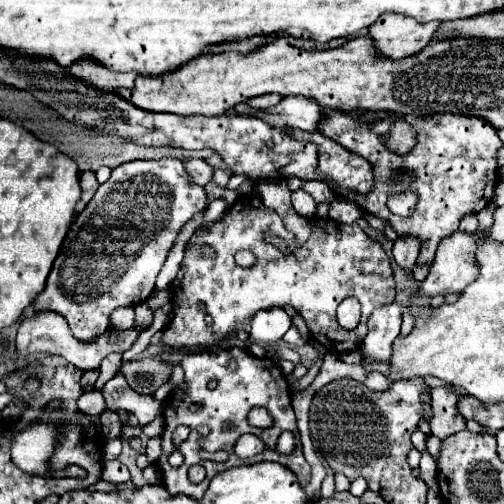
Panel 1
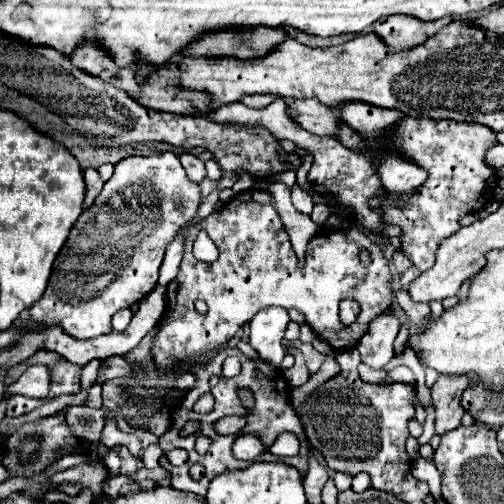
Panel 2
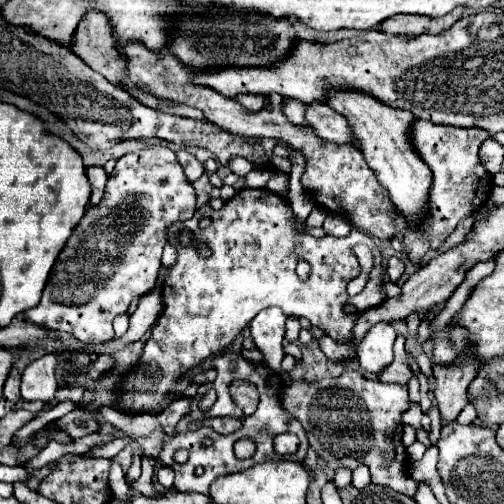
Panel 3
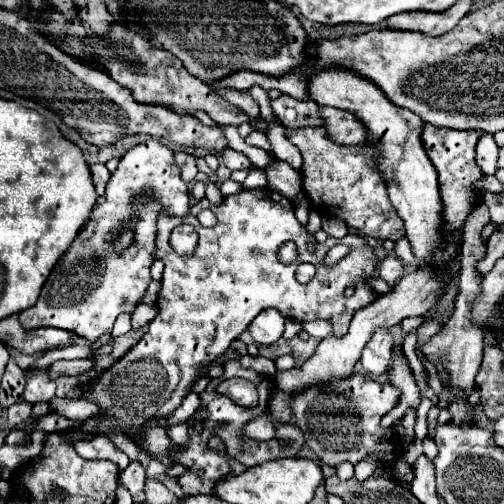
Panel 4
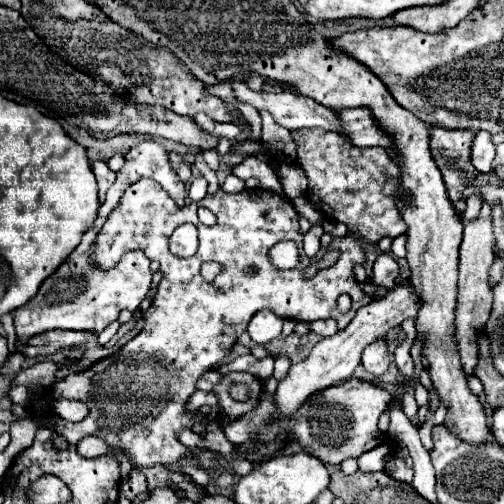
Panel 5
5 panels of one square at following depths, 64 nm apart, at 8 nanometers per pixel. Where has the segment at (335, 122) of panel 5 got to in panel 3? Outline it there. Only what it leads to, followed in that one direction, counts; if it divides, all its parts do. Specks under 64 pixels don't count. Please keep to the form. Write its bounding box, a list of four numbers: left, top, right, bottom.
[282,98,308,126]

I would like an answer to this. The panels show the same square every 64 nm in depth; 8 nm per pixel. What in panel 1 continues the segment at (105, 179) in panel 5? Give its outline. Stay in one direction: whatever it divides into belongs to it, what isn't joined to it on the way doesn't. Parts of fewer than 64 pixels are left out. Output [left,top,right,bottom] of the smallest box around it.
[76,172,98,212]

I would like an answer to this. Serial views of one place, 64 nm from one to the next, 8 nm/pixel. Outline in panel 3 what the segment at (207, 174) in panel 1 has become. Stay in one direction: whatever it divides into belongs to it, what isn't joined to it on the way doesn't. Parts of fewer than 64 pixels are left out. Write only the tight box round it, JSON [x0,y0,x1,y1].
[178,150,204,182]

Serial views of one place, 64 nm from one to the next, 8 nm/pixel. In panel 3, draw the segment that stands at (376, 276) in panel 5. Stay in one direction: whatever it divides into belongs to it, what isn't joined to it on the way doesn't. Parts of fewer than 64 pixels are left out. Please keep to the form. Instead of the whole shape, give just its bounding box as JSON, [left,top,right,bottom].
[386,256,404,282]

